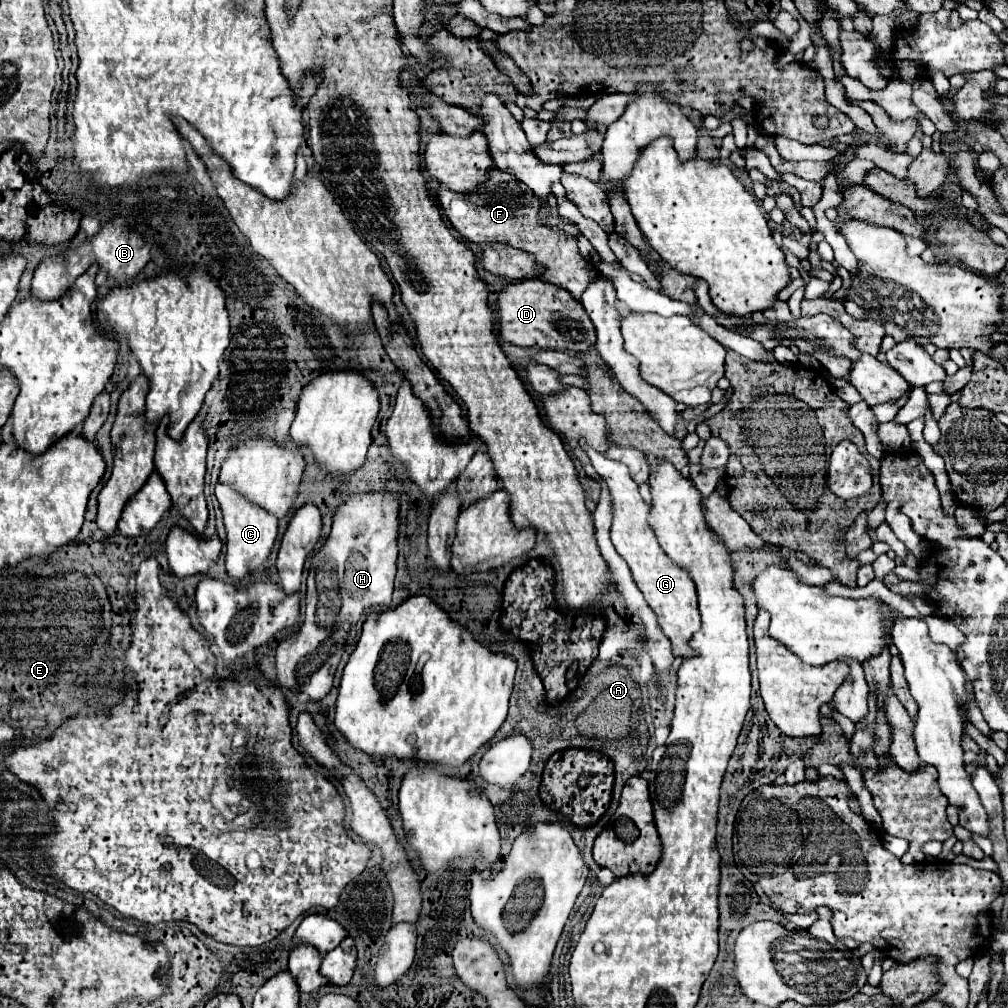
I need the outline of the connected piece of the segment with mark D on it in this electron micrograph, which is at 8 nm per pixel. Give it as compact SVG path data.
M540 279L510 281L498 293L498 331L500 339L520 347L576 351L586 353L594 349L596 333L590 317L582 309L582 303L572 299L566 289L544 283Z

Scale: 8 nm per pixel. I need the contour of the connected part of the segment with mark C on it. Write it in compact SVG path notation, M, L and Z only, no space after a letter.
M220 483L216 485L216 499L220 503L226 535L228 535L226 537L226 573L236 581L244 581L248 575L252 575L254 571L266 565L278 535L278 521L274 515L260 509L258 505L252 505L248 499L240 497L236 491L232 491L226 485L220 485Z

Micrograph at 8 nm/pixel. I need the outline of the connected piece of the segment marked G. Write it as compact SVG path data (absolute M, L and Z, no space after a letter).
M582 441L582 449L590 457L596 473L600 475L600 483L608 487L610 499L612 499L612 529L610 529L610 539L618 551L618 555L628 563L634 583L642 591L644 599L652 607L652 611L658 615L658 623L664 631L664 635L672 641L672 651L678 657L688 657L692 649L688 647L690 637L694 631L700 629L700 613L698 613L698 603L696 603L696 589L688 573L680 569L666 553L660 549L660 543L656 539L654 529L648 523L650 517L650 505L644 503L644 499L638 493L636 481L630 477L628 469L624 463L612 461L604 457L604 453L598 453L594 447L586 445Z

